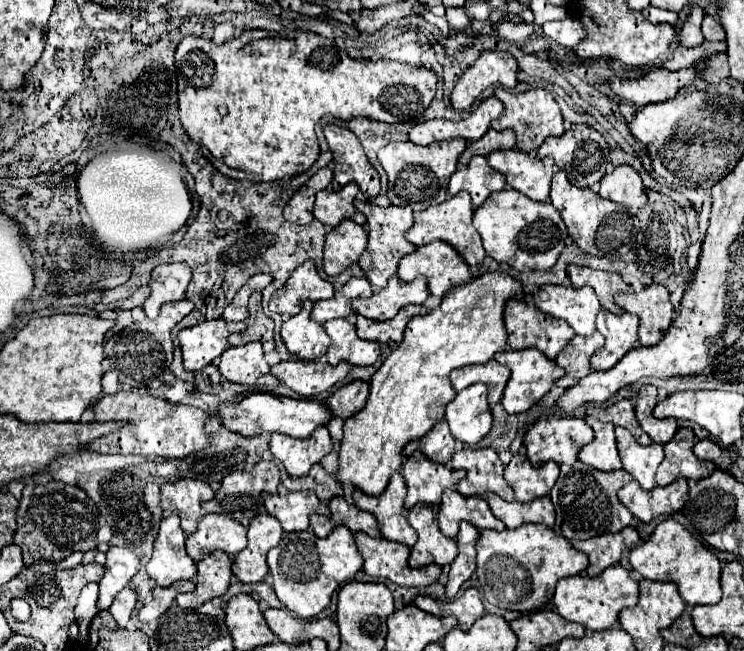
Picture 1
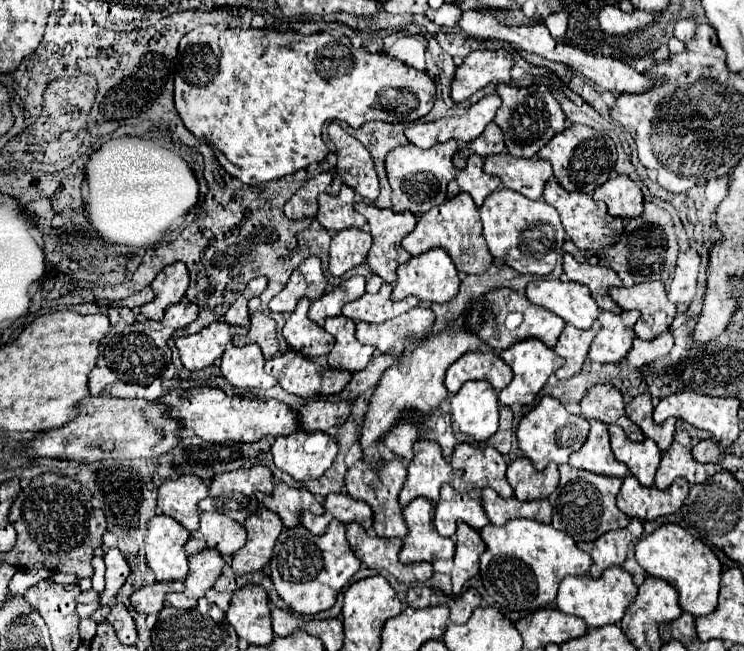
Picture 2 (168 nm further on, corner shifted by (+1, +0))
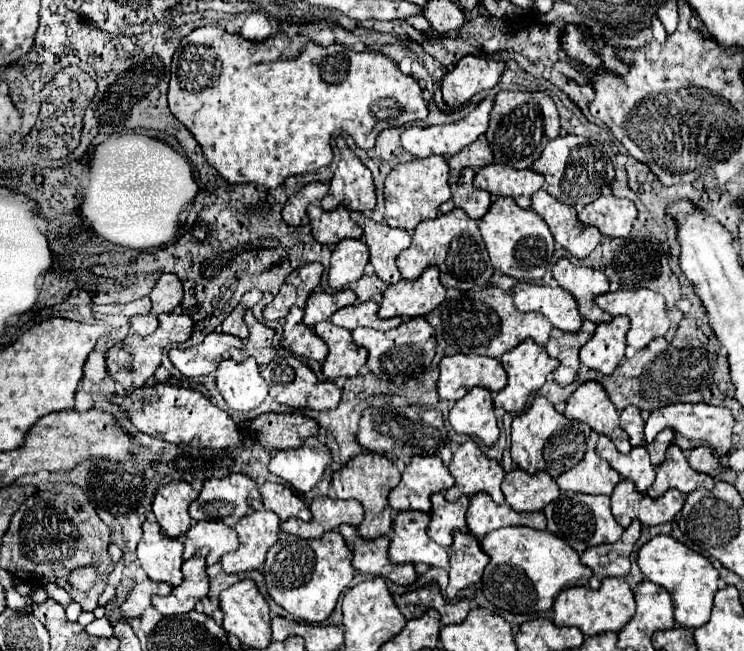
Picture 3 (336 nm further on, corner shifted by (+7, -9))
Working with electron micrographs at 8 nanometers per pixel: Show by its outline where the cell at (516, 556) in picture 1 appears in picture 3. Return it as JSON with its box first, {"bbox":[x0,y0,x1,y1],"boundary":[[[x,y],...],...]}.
{"bbox":[481,527,593,615],"boundary":[[[503,527],[487,533],[481,539],[481,547],[491,557],[483,573],[483,595],[503,611],[517,611],[523,615],[549,611],[561,591],[587,585],[593,575],[593,571],[581,563],[579,553],[547,529]]]}

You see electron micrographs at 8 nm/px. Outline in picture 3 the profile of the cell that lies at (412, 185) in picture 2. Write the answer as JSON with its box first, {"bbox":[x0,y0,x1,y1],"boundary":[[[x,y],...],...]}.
{"bbox":[385,155,451,231],"boundary":[[[439,155],[427,159],[413,159],[391,171],[385,181],[385,223],[395,229],[413,231],[417,223],[425,219],[435,219],[439,205],[451,197],[449,191],[449,167]]]}

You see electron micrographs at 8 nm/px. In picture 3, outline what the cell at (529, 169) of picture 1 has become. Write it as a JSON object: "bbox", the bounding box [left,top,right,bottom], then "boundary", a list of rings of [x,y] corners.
{"bbox":[473,165,545,209],"boundary":[[[487,165],[477,171],[473,185],[477,189],[489,191],[493,197],[511,197],[511,199],[515,199],[515,203],[519,207],[527,209],[527,207],[531,207],[531,195],[543,187],[543,181],[545,181],[543,175],[535,173],[533,169],[513,169],[507,165]]]}

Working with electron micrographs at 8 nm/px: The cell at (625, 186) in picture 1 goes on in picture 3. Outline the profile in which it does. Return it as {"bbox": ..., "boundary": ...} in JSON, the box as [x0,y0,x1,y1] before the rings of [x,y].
{"bbox":[579,195,637,237],"boundary":[[[613,195],[599,197],[595,203],[589,203],[579,213],[583,225],[593,225],[605,237],[627,237],[631,233],[633,221],[637,218],[637,209],[629,199],[619,199]]]}

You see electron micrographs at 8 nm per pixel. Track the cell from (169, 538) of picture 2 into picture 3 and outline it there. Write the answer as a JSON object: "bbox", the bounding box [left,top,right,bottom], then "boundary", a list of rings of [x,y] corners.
{"bbox":[137,521,183,587],"boundary":[[[151,521],[143,523],[143,537],[137,545],[137,559],[153,581],[163,581],[169,583],[171,587],[179,585],[183,581],[181,555],[183,555],[181,541],[165,537],[161,533],[159,523]]]}

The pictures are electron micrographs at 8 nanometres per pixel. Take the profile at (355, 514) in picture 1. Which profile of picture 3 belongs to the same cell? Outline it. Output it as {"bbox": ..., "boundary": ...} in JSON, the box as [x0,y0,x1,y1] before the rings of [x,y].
{"bbox":[309,497,363,531],"boundary":[[[317,497],[309,505],[313,521],[317,521],[325,531],[337,529],[341,523],[357,527],[363,521],[363,505],[357,501],[339,501],[331,497]]]}

